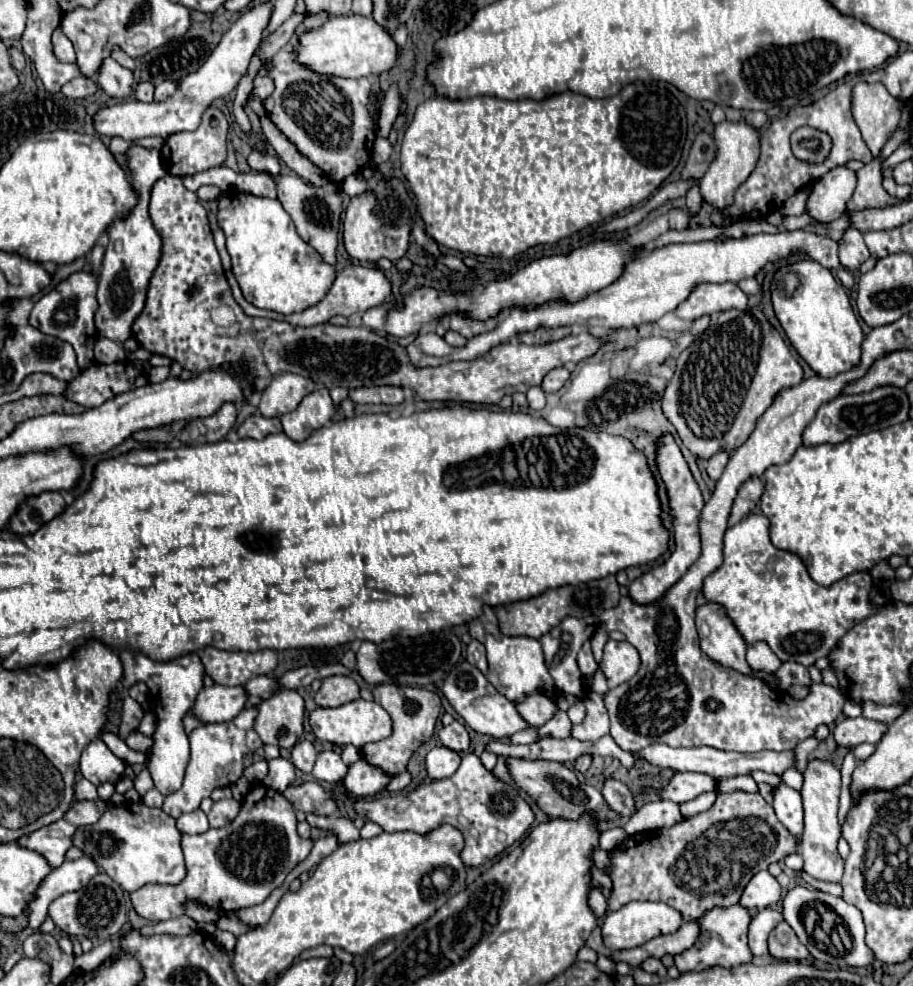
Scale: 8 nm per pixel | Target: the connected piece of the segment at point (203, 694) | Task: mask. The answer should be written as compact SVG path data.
M211 685L199 691L197 703L193 705L193 715L201 723L223 723L237 717L247 705L247 693L243 687Z

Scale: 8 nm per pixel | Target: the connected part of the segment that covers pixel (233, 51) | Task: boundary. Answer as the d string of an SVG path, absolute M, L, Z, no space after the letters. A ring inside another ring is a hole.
M265 1L243 11L243 15L231 25L231 29L219 41L219 45L205 59L205 63L179 83L177 93L173 97L161 103L155 103L155 101L141 103L141 101L129 99L117 105L109 105L101 109L93 119L97 133L107 137L123 137L123 139L141 139L141 137L153 137L153 135L167 139L173 133L197 129L201 123L201 115L211 105L211 101L219 97L227 97L239 85L241 77L249 69L253 55L257 53L263 31L271 19L271 13L273 13L273 1Z

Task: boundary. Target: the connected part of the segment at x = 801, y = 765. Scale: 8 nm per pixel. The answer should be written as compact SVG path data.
M809 737L809 739L805 739L805 741L801 741L795 749L793 749L793 755L797 755L797 763L795 763L795 769L797 771L805 771L805 765L807 765L807 757L809 757L809 753L815 749L819 745L819 741L815 739L815 737Z

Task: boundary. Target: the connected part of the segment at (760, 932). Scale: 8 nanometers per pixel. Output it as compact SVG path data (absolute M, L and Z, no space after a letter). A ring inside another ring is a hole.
M763 909L753 917L749 925L749 949L753 957L769 957L767 937L779 921L783 921L783 915L773 909Z

